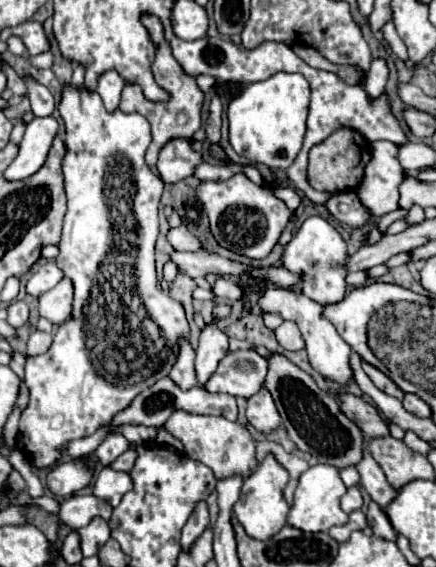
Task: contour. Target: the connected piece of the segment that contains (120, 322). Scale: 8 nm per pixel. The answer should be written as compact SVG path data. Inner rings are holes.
M72 84L64 86L58 110L66 122L68 154L64 158L64 180L68 212L56 264L74 284L74 310L72 318L56 330L50 350L26 358L24 382L30 390L30 402L20 418L18 446L28 454L30 464L40 470L50 470L60 462L70 440L94 434L114 414L128 408L142 390L168 376L178 356L178 336L188 338L184 308L158 286L154 270L154 242L164 182L144 162L150 144L150 124L138 114L106 112L96 92L78 90Z

